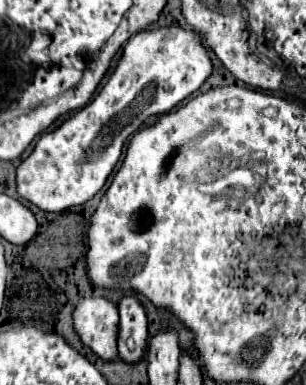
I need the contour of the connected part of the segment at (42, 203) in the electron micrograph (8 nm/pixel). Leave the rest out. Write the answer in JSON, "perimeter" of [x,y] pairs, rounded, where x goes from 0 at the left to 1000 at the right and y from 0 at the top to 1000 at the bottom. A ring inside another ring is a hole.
{"perimeter":[[[595,70],[458,81],[412,112],[379,179],[320,247],[235,294],[190,335],[137,351],[65,434],[52,475],[65,512],[137,548],[216,548],[301,517],[373,444],[399,382],[497,299],[562,288],[588,262],[654,231],[693,190],[693,164],[654,96]]]}

